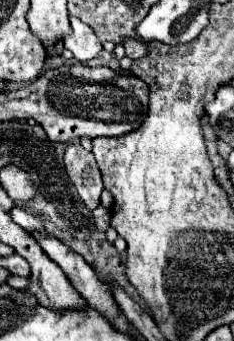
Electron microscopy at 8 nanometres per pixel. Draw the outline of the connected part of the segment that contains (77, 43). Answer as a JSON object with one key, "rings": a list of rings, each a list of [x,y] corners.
{"rings":[[[71,17],[71,27],[73,27],[73,35],[67,37],[63,43],[65,43],[65,47],[73,53],[73,57],[79,63],[87,63],[89,59],[93,59],[98,55],[103,46],[93,32],[93,29],[89,29],[79,19]]]}

